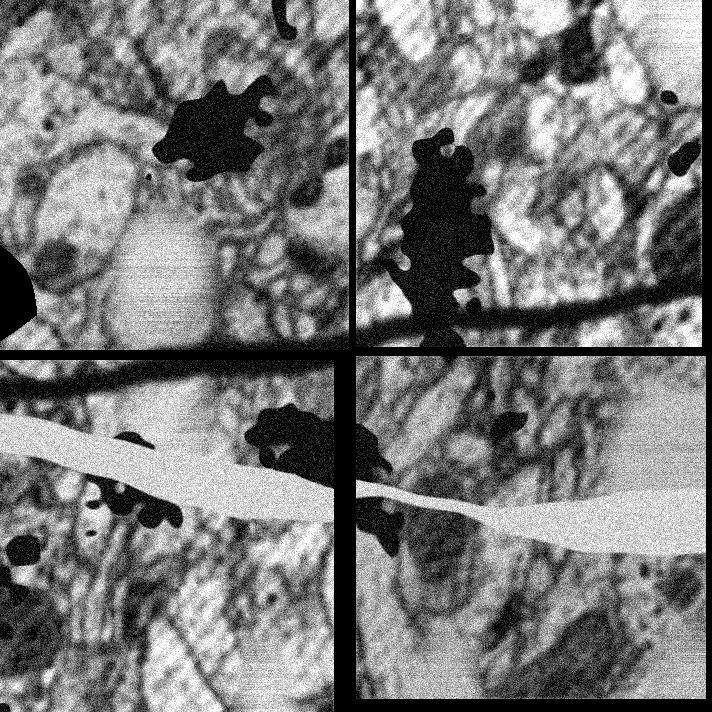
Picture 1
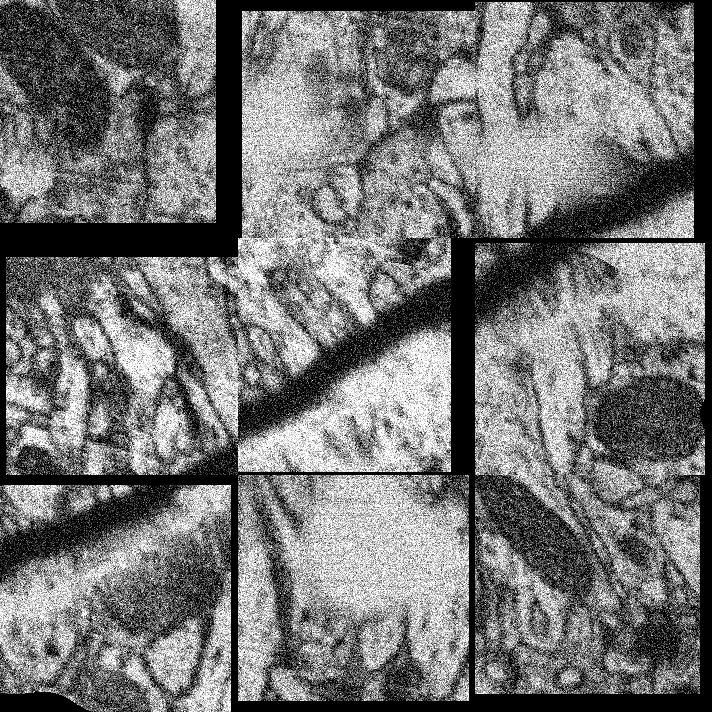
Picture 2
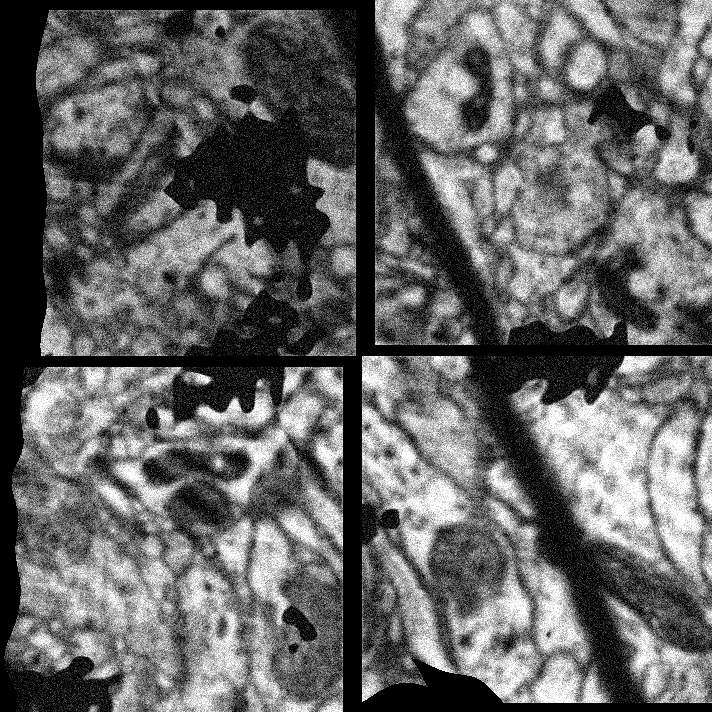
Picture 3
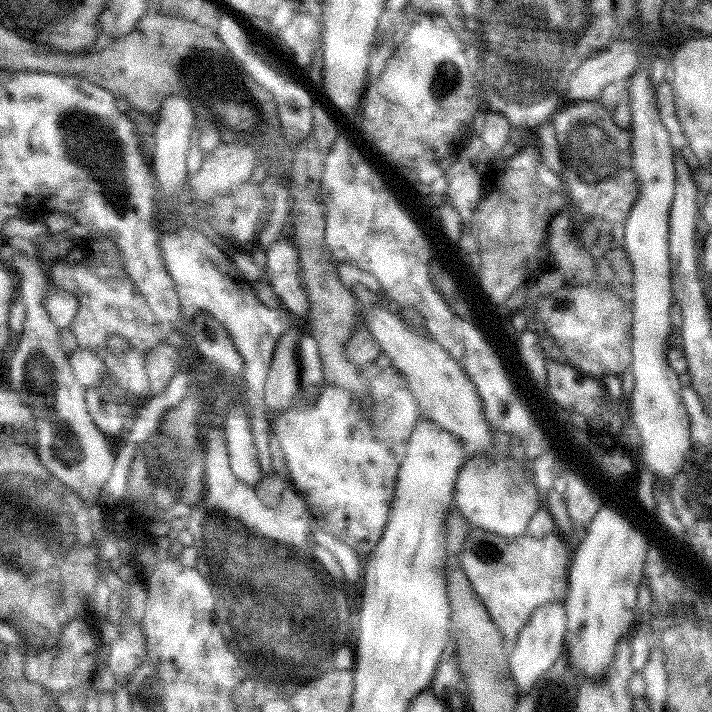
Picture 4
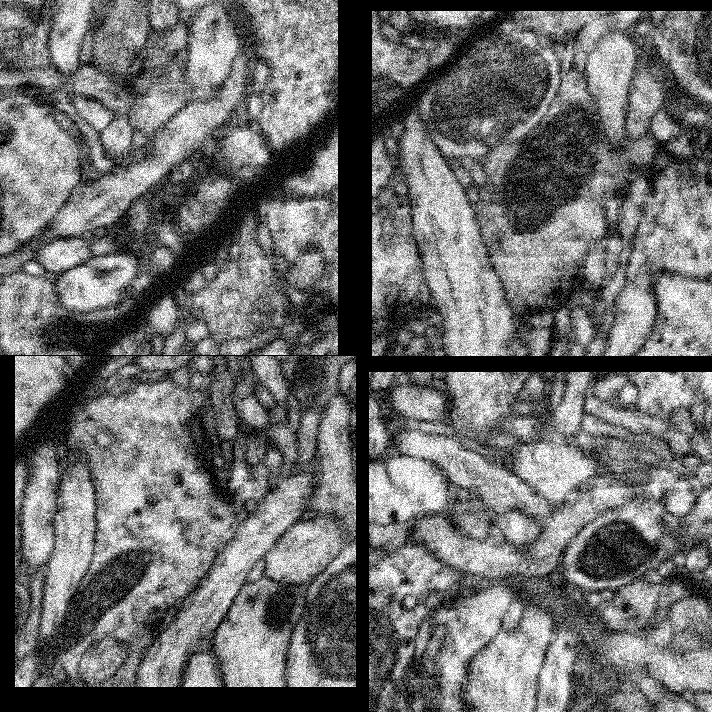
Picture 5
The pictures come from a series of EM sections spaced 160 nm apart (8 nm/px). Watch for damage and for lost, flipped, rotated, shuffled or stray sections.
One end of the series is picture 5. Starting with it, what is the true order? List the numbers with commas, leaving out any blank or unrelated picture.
5, 3, 2, 4, 1

